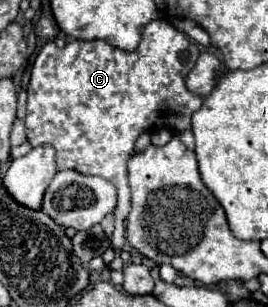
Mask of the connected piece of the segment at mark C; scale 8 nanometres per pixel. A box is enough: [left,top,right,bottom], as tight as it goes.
[26,20,202,254]

